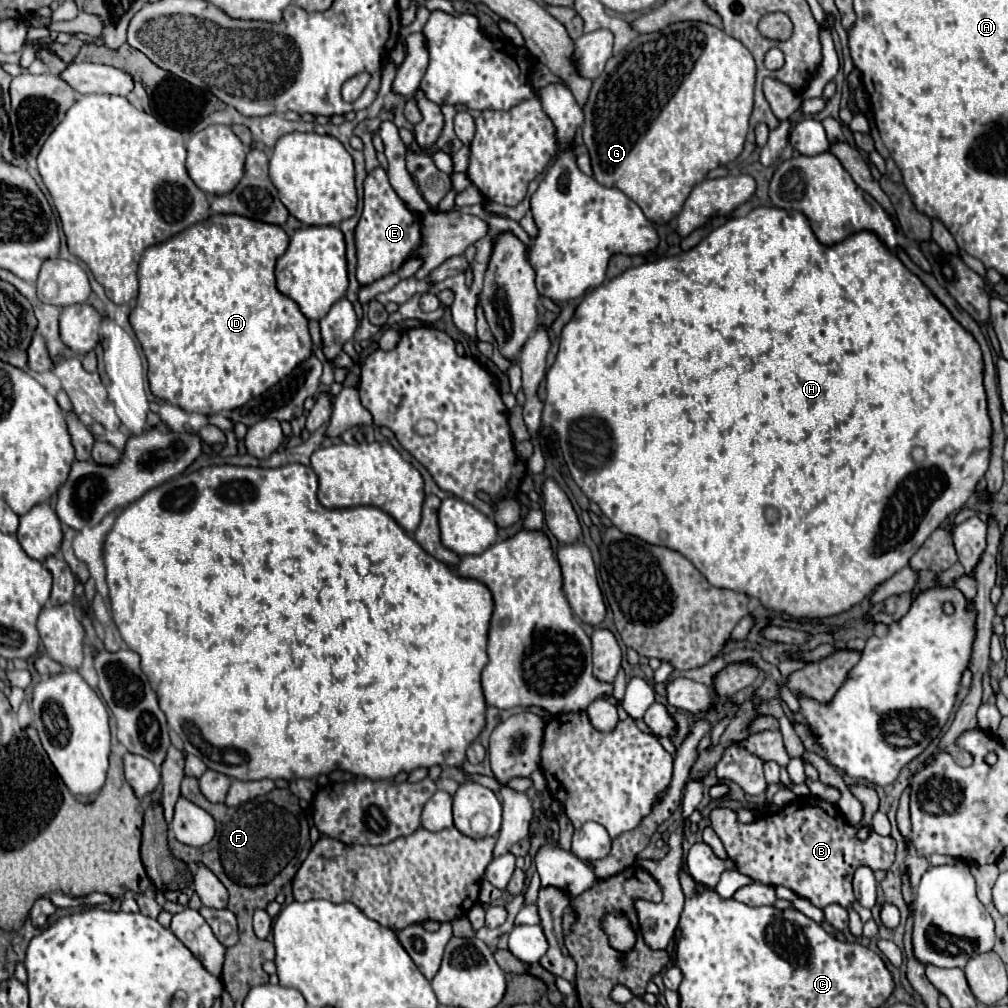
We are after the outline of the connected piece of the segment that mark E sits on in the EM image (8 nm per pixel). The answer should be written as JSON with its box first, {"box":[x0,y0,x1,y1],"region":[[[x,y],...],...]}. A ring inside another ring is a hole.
{"box":[356,168,420,284],"region":[[[376,168],[368,174],[364,182],[364,212],[356,226],[356,256],[358,268],[356,278],[358,282],[372,284],[382,276],[396,272],[410,252],[414,252],[420,244],[420,216],[412,214],[404,202],[398,198],[394,188],[388,182],[384,168]]]}

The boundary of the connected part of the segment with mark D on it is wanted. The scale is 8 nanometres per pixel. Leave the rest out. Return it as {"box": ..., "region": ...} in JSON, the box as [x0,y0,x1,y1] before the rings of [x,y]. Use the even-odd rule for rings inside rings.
{"box":[130,214,314,416],"region":[[[210,214],[208,220],[198,222],[190,228],[182,230],[180,234],[168,238],[166,242],[160,242],[158,246],[150,246],[142,254],[140,268],[138,268],[140,292],[138,292],[136,308],[130,314],[130,324],[132,324],[132,328],[136,332],[136,338],[142,344],[142,350],[146,354],[148,380],[150,380],[150,390],[152,390],[154,396],[182,408],[184,412],[198,412],[198,414],[204,414],[204,416],[216,414],[220,410],[234,410],[234,408],[244,406],[250,398],[266,392],[270,386],[274,386],[276,382],[286,378],[300,362],[304,362],[304,358],[312,356],[314,346],[312,346],[312,338],[310,338],[310,332],[308,332],[308,318],[302,314],[300,306],[292,298],[282,294],[276,286],[274,266],[276,266],[276,260],[286,252],[288,244],[290,244],[288,234],[276,224],[256,222],[256,220],[244,218],[240,214]]]}

